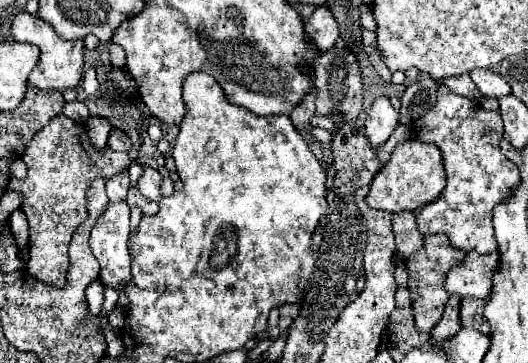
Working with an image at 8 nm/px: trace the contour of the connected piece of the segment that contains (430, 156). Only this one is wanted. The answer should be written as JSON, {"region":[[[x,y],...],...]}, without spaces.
{"region":[[[408,139],[396,145],[390,161],[382,167],[382,171],[372,179],[370,193],[366,203],[374,209],[400,213],[400,211],[414,211],[416,207],[434,201],[446,185],[444,173],[444,159],[440,155],[440,147],[434,143],[422,143],[418,139]]]}

